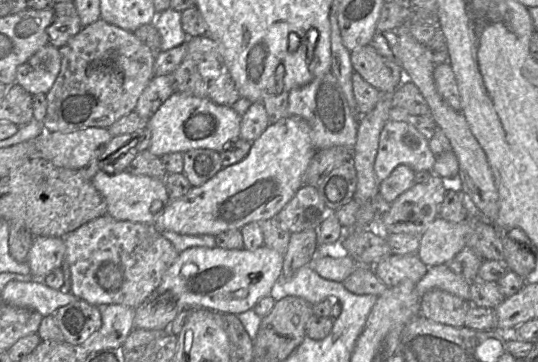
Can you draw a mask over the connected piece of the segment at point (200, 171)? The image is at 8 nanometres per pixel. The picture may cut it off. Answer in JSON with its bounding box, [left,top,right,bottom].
[182,149,223,187]

